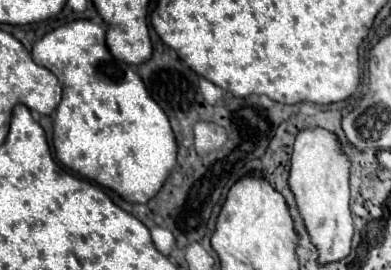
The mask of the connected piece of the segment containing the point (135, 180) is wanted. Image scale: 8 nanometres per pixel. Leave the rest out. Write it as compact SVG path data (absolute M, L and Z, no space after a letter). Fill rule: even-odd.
M74 20L40 38L32 48L32 58L36 64L48 68L62 84L62 102L52 115L53 145L59 163L83 178L118 192L128 202L148 202L176 166L178 146L166 112L150 98L142 78L132 66L116 60L108 52L106 30L90 20Z

